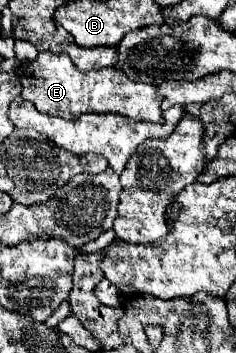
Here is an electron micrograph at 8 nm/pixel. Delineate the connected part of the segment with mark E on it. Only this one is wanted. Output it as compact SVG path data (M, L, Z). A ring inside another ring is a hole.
M39 52L39 56L33 62L23 62L17 70L17 74L21 76L21 84L23 84L23 92L21 96L29 102L35 104L35 108L43 114L49 116L61 116L65 120L73 120L85 112L115 112L121 116L127 116L131 120L145 120L145 122L161 122L163 120L163 112L161 112L161 94L157 86L149 86L143 82L131 82L121 70L117 68L103 68L103 70L93 70L93 72L77 72L77 68L73 68L73 62L69 60L69 56L65 54L45 54Z

